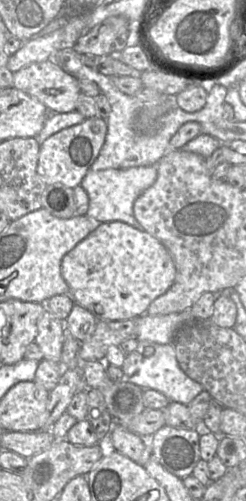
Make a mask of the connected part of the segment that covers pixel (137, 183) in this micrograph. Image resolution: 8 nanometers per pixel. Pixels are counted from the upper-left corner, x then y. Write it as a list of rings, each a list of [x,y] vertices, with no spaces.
[[[157,165],[131,167],[127,169],[105,169],[92,171],[89,169],[81,186],[89,197],[88,217],[95,218],[100,223],[121,221],[130,226],[143,230],[133,214],[135,200],[149,187],[157,178]]]

